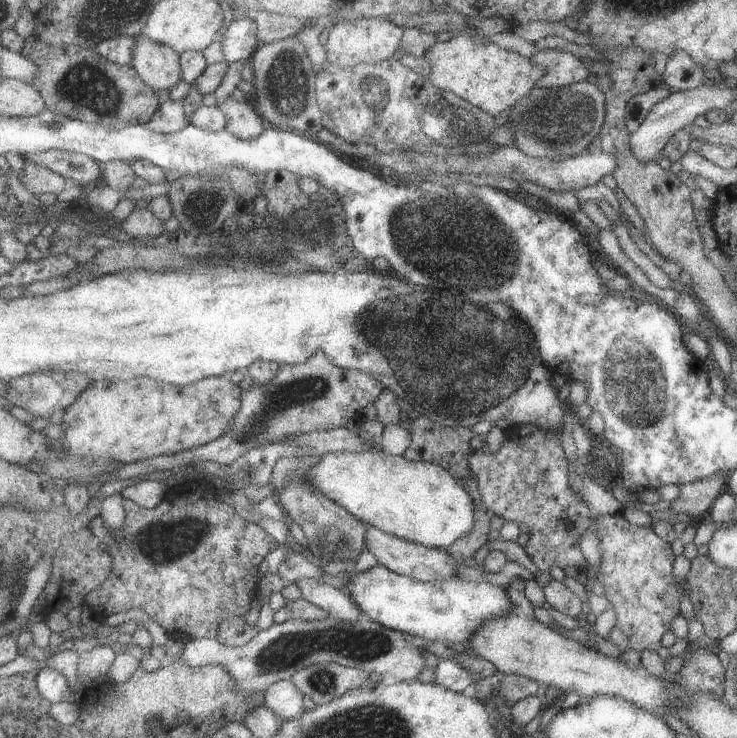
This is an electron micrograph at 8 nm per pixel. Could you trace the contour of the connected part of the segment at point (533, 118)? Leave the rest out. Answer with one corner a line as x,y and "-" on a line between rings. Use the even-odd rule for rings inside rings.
579,81
559,88
531,87
524,97
508,110
508,123
503,124
512,132
513,145
530,157
560,161
586,152
598,135
604,119
602,92
587,81

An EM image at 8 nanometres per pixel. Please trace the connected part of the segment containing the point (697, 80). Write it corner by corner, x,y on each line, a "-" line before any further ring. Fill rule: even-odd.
675,51
666,58
661,84
669,90
690,91
702,84
703,71
686,52

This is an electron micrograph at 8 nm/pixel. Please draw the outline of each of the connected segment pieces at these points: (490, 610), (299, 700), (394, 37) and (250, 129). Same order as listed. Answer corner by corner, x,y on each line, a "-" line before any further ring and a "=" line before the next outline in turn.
381,564
360,573
350,570
342,577
346,579
346,586
341,589
360,606
370,619
390,629
414,634
429,641
437,640
445,646
455,648
468,646
471,635
481,625
492,618
503,616
512,609
509,592
503,592
500,586
483,581
473,582
458,578
442,581
418,581
413,577
396,573
393,569
=
291,679
273,683
265,692
265,704
284,721
291,720
304,711
303,702
307,696
=
365,17
355,20
337,20
331,25
326,47
328,48
329,63
356,67
361,63
378,63
391,56
395,56
397,49
401,48
401,41
406,28
393,22
389,18
=
230,96
219,106
228,118
226,129
237,138
252,141
259,138
268,127
264,118
256,111
256,106
247,99
237,102
233,96

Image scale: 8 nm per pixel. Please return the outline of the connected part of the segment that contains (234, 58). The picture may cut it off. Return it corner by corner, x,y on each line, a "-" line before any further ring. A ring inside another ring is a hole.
251,18
233,20
224,32
221,44
229,64
251,59
260,46
257,21

